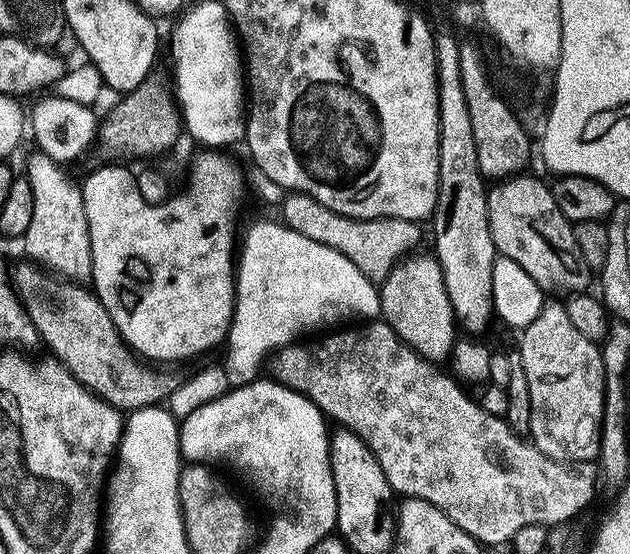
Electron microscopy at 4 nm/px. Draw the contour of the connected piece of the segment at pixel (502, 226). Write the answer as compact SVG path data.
M522 173L495 184L489 190L489 221L497 252L518 263L545 294L589 292L595 274L582 258L575 226L558 210L551 186L528 176Z

